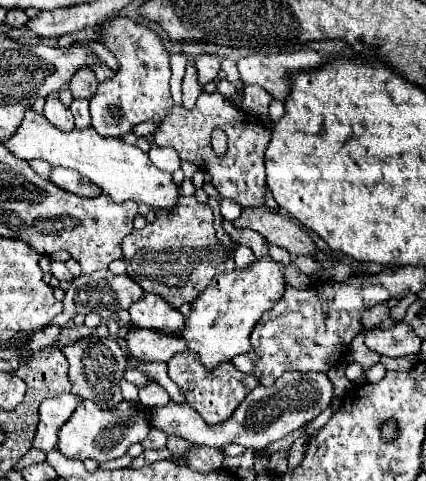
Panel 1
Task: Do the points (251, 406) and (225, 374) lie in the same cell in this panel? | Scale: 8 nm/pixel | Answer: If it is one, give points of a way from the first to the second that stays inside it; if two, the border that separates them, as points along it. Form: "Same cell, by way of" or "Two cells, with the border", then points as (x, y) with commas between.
Two cells, with the border (215, 425), (228, 420), (239, 407), (239, 404), (247, 397), (247, 394), (260, 385)

